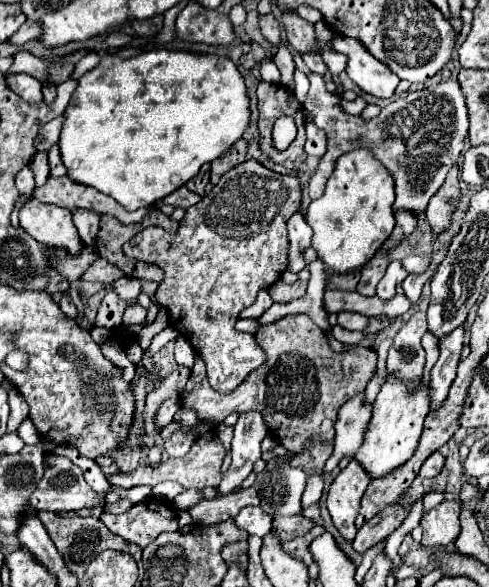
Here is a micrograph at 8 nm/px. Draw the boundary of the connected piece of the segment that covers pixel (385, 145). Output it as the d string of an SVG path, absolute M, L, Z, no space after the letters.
M307 72L307 78L311 82L311 88L307 92L307 100L303 108L313 116L315 126L325 130L327 134L327 152L321 158L317 172L311 176L309 196L315 200L323 194L327 178L333 172L335 160L341 154L367 148L393 174L395 192L397 192L393 208L415 210L415 214L425 210L429 198L443 184L447 172L451 170L453 164L457 164L457 158L463 150L463 140L469 122L467 122L465 94L461 92L459 82L449 80L449 82L429 84L423 90L397 98L395 102L385 106L379 112L379 116L371 120L361 120L359 116L349 116L341 110L339 96L327 92L323 76L315 72Z

